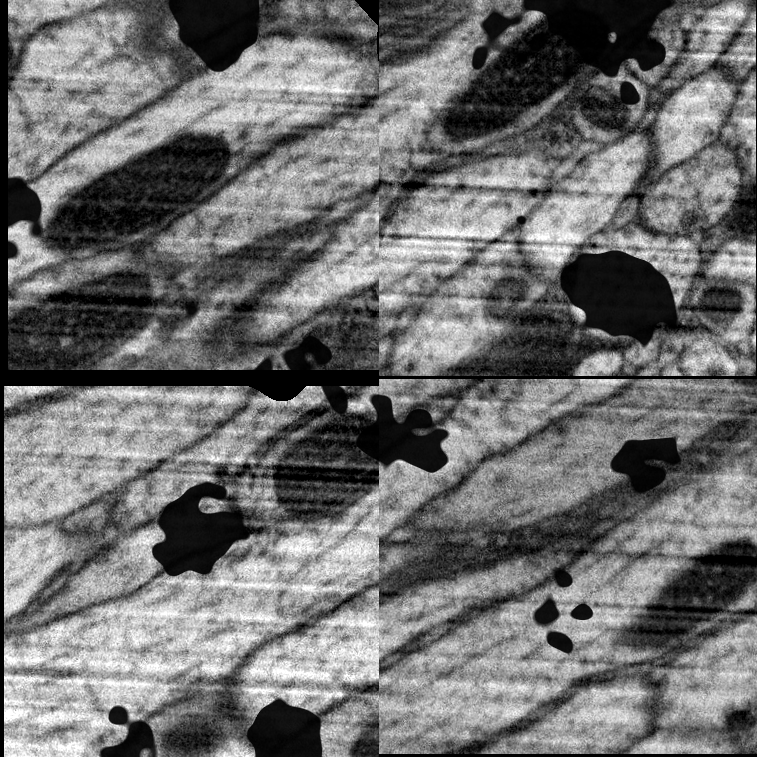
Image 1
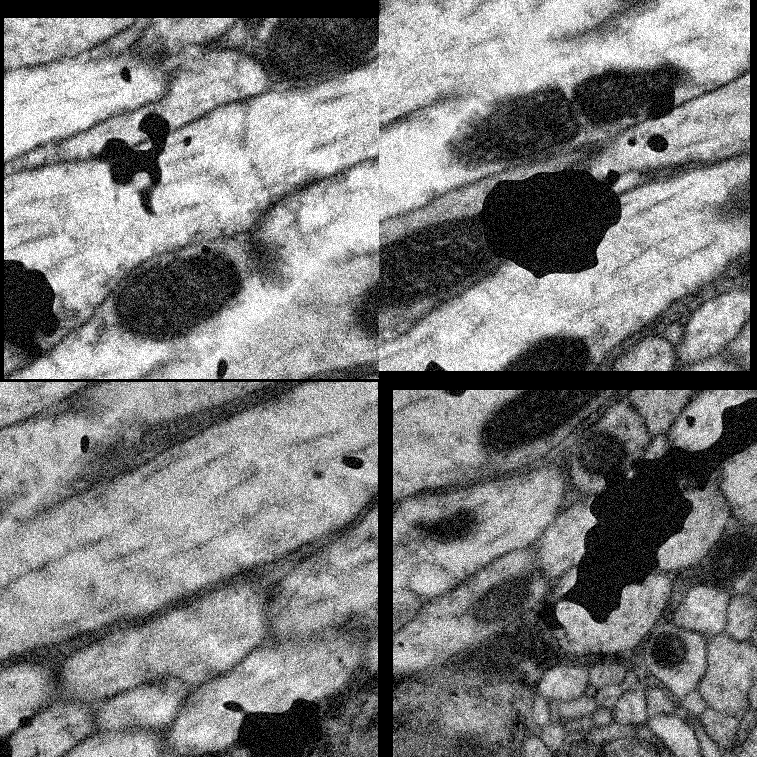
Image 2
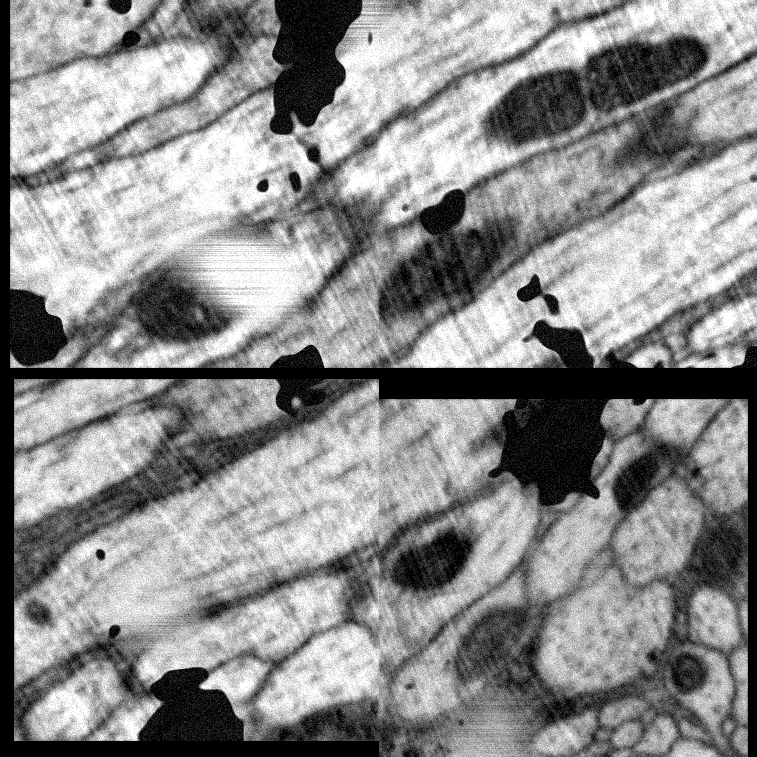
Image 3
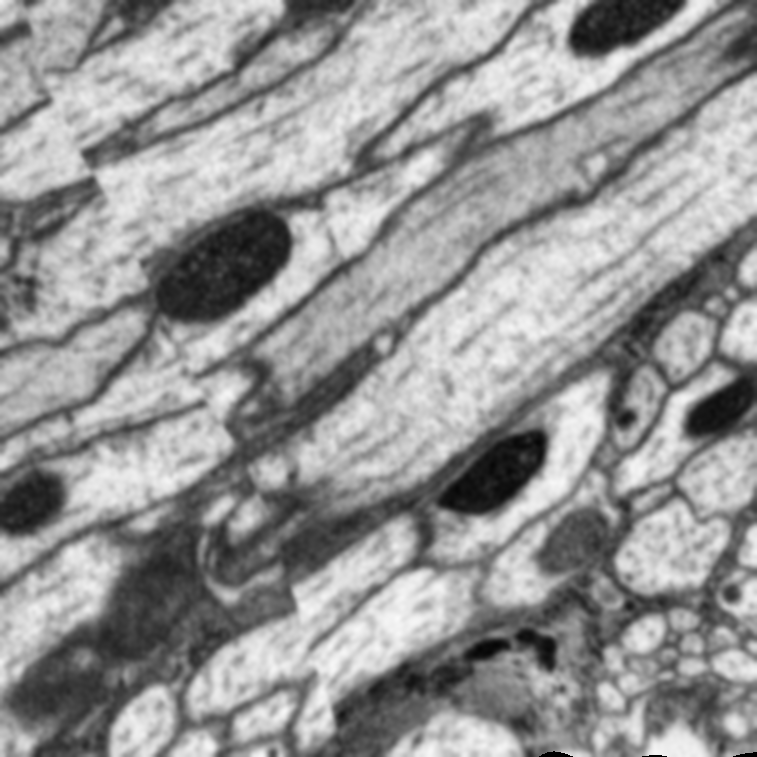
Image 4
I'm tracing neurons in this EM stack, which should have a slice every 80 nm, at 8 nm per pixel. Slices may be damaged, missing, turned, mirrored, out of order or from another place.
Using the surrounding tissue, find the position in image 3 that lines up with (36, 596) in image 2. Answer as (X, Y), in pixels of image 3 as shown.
(81, 616)

